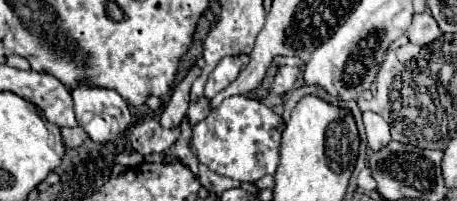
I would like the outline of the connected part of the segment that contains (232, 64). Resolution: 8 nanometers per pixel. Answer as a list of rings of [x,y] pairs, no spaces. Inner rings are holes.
[[[225,57],[217,67],[215,71],[209,75],[207,79],[207,85],[205,85],[205,97],[207,99],[213,99],[219,91],[223,91],[229,83],[235,81],[235,77],[239,75],[243,63],[239,57]]]

